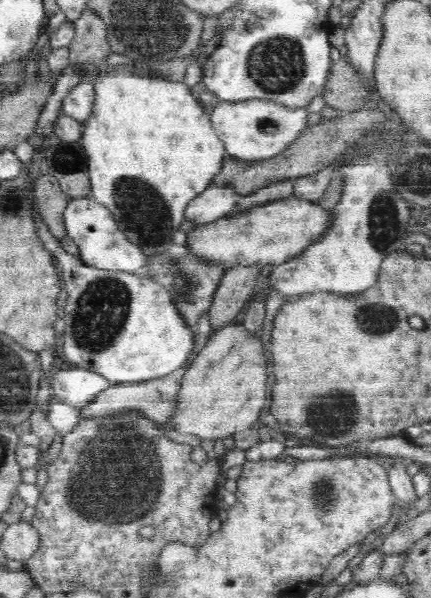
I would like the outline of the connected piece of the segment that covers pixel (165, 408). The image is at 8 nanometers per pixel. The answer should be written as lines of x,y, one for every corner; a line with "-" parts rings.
180,367
164,377
156,377
150,381
140,381
130,384
115,384
108,389
102,390
96,399
86,405
79,411
80,421
83,418
103,417
106,414
114,414
125,411
137,411
143,417
152,418
159,424
166,423
176,412
176,403
178,403
178,390
185,372
185,367

